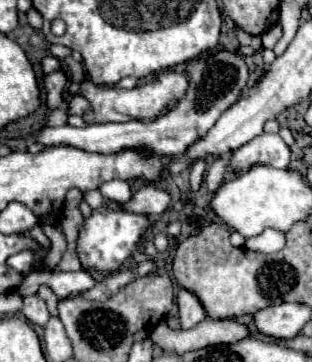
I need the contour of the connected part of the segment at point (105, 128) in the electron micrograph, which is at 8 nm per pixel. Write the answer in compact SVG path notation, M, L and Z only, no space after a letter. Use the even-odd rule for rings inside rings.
M215 51L205 53L191 61L189 67L189 89L187 95L165 115L157 117L155 121L129 121L129 123L101 123L101 125L87 125L83 129L63 125L63 127L45 127L41 129L37 143L43 145L73 145L85 151L97 153L117 153L127 147L145 149L155 155L177 155L183 153L195 139L207 133L213 127L215 119L237 101L243 93L249 79L249 69L239 53L233 51Z

